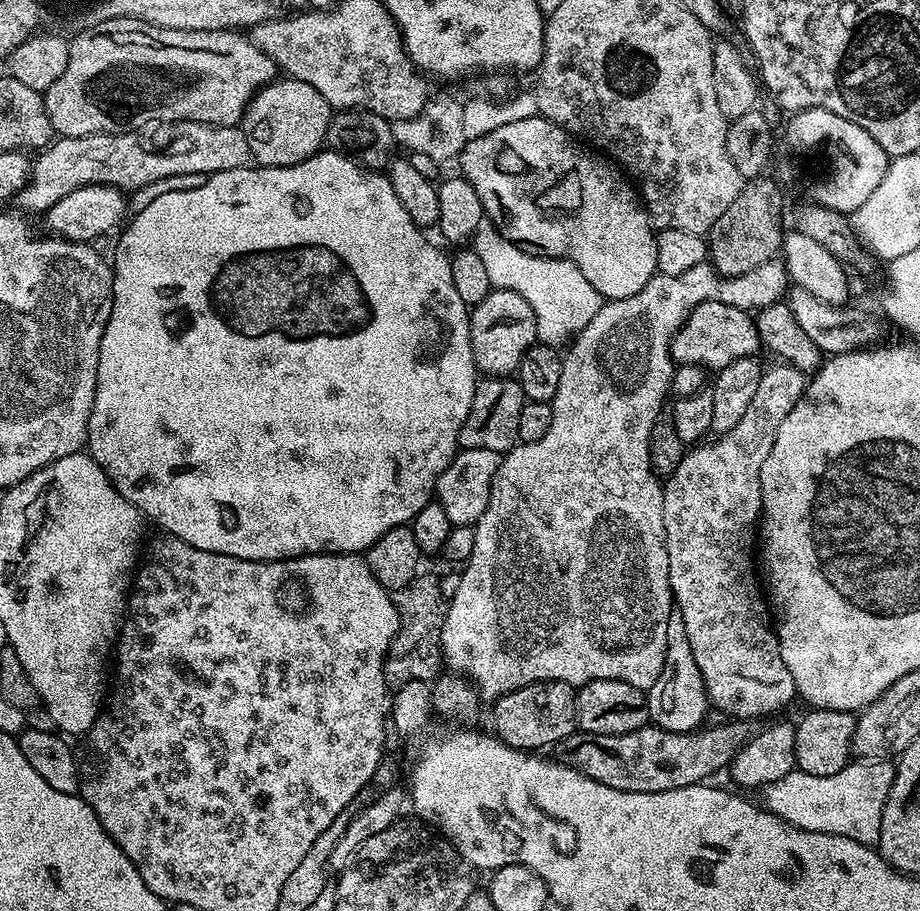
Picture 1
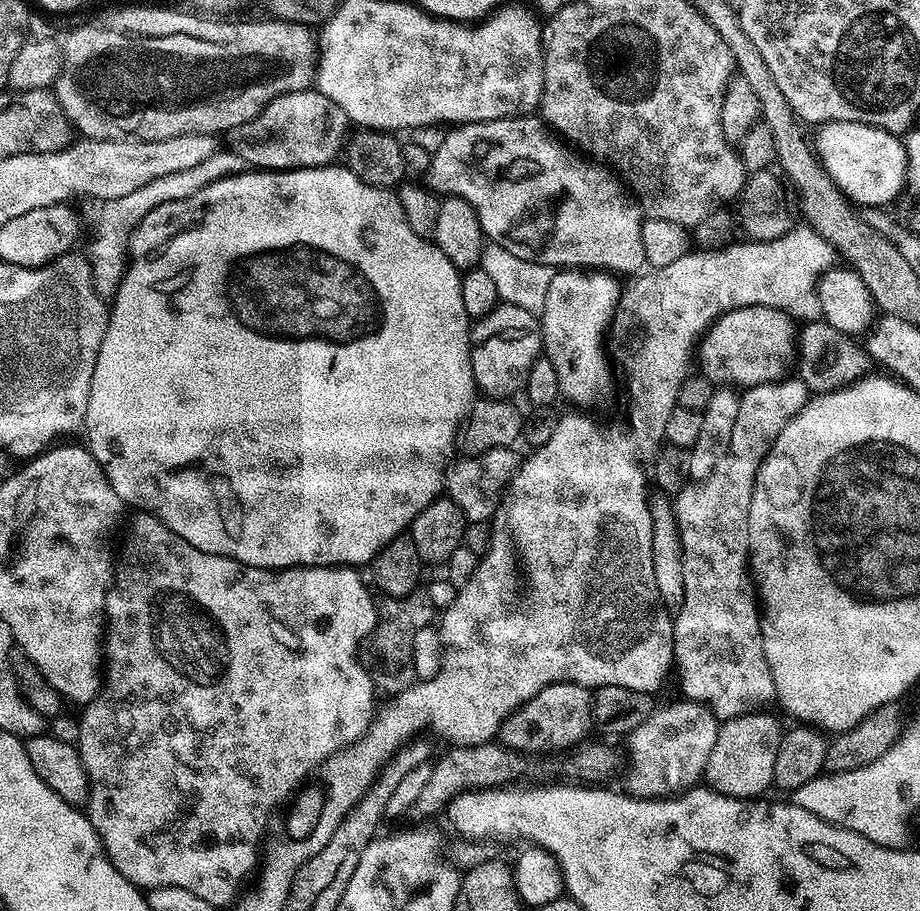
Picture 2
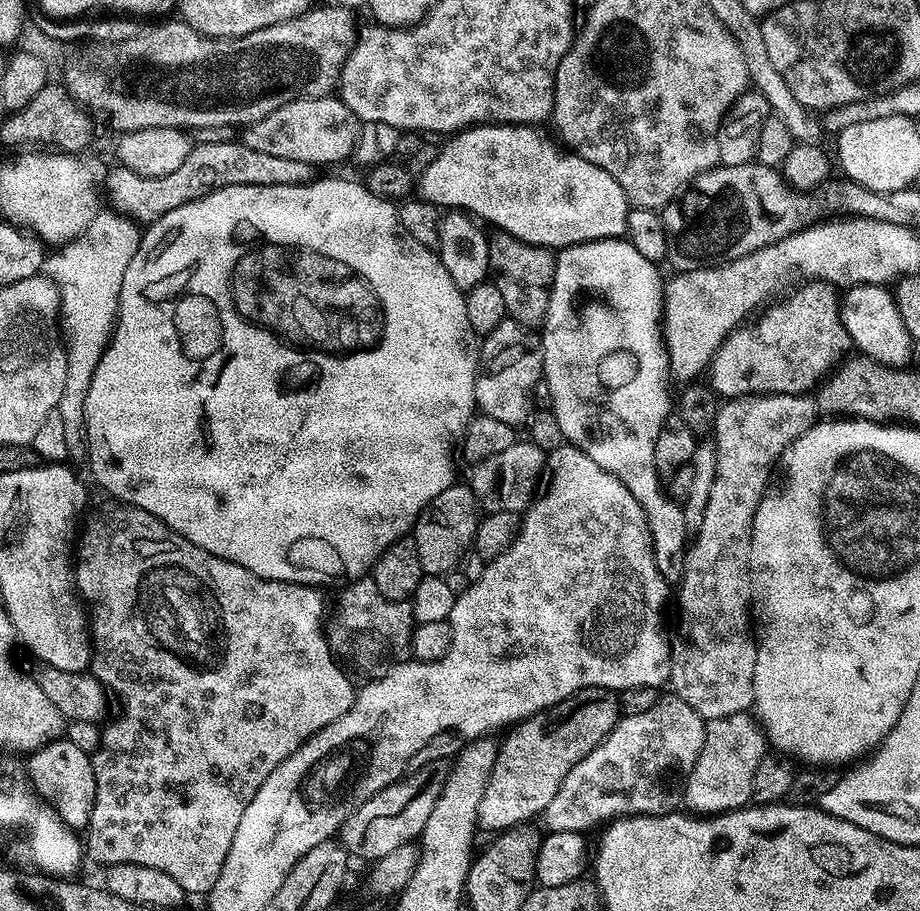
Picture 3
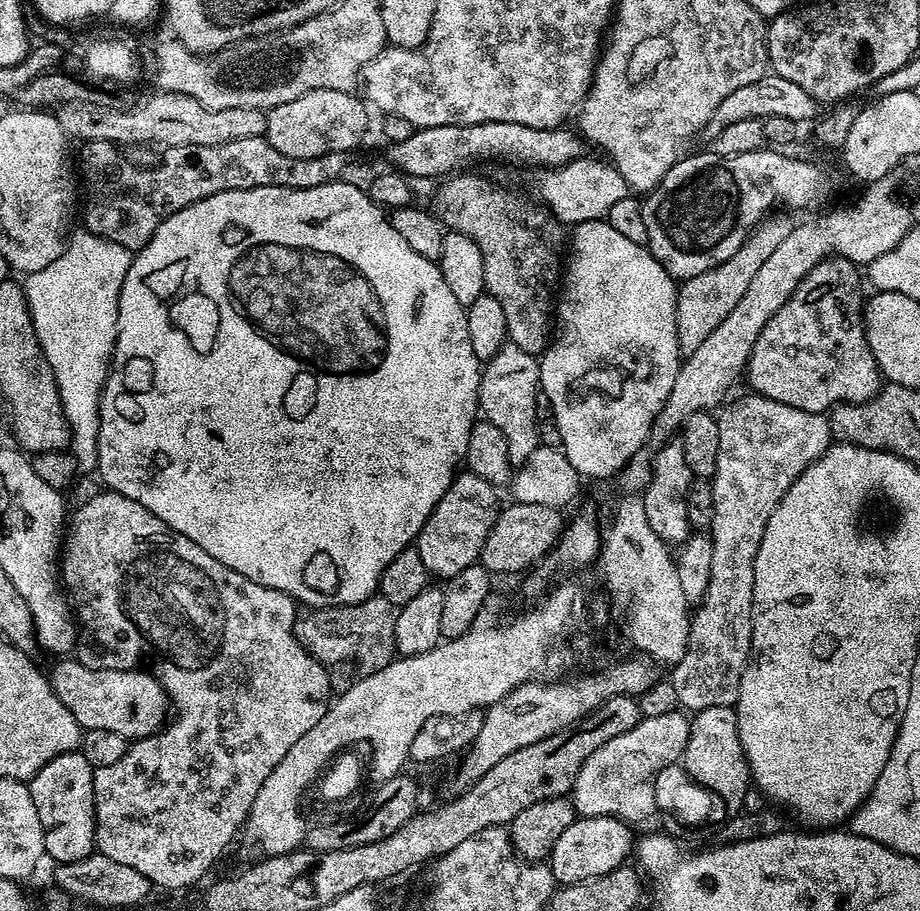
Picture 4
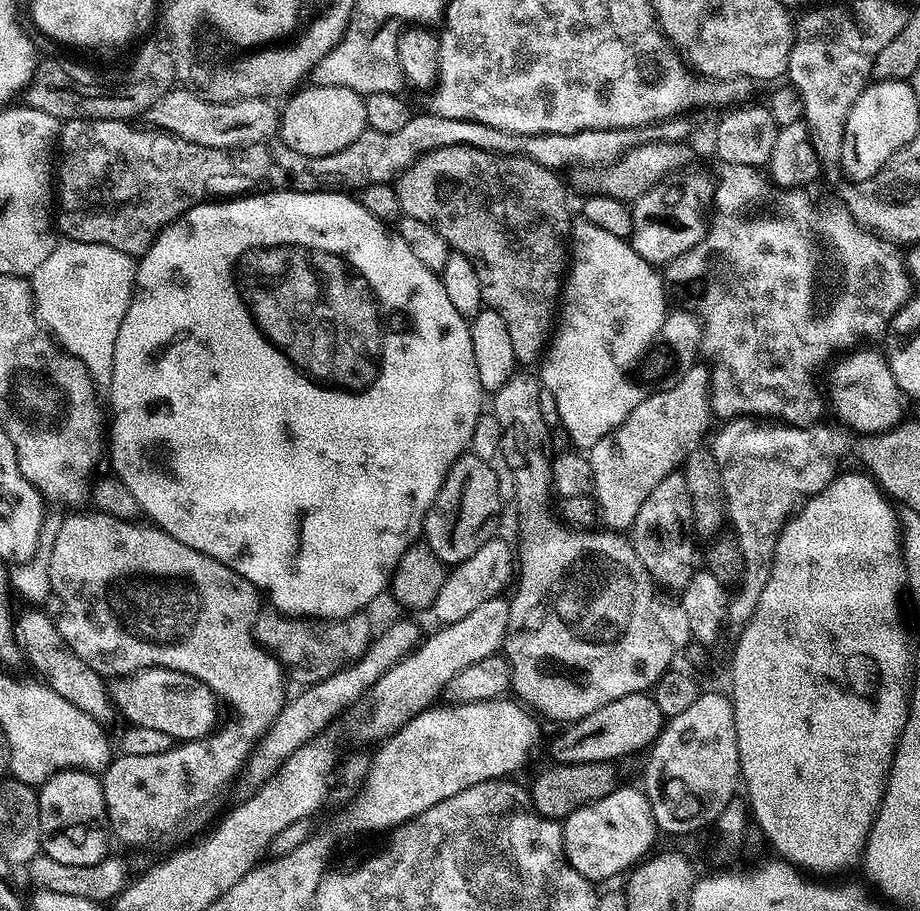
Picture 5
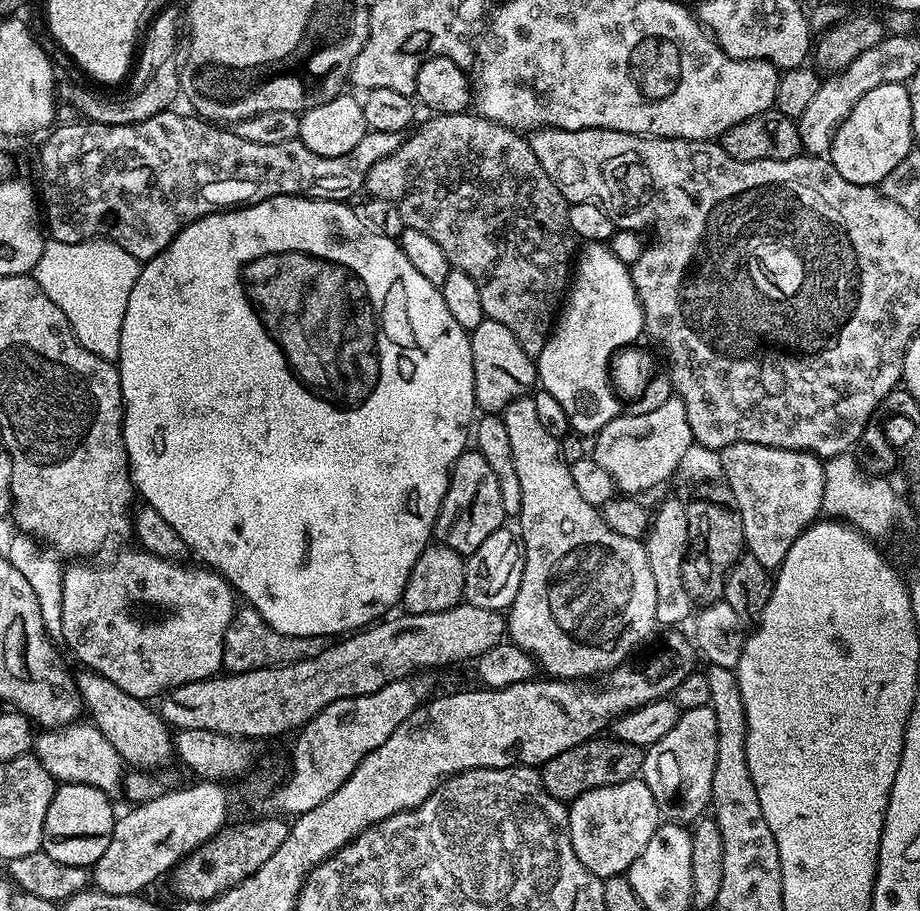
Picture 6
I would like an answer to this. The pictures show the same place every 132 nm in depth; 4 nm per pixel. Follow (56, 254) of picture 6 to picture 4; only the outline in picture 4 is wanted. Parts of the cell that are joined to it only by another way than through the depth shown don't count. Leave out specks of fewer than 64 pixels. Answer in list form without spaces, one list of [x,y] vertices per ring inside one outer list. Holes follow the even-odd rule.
[[[79,231],[67,237],[64,253],[50,262],[50,266],[27,273],[28,281],[23,281],[22,287],[40,351],[56,379],[72,431],[70,453],[81,473],[92,474],[98,462],[100,399],[112,367],[112,351],[116,349],[118,298],[134,252],[93,232]]]

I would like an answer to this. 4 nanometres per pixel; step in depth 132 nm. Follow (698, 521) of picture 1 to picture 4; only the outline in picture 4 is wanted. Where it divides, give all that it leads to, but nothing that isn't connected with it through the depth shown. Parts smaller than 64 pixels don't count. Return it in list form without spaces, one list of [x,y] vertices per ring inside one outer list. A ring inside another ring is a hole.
[[[747,395],[733,404],[725,403],[724,413],[719,413],[716,421],[718,462],[716,473],[710,481],[714,494],[714,518],[710,529],[714,558],[710,562],[710,582],[706,586],[706,594],[695,605],[694,615],[688,622],[686,654],[682,654],[670,673],[674,691],[678,693],[679,707],[692,714],[710,706],[731,708],[735,705],[740,678],[752,654],[754,558],[758,554],[766,522],[770,522],[770,514],[774,514],[778,502],[786,490],[794,486],[802,470],[806,470],[806,466],[810,466],[833,443],[827,415],[798,410],[798,406],[786,406],[765,396]]]

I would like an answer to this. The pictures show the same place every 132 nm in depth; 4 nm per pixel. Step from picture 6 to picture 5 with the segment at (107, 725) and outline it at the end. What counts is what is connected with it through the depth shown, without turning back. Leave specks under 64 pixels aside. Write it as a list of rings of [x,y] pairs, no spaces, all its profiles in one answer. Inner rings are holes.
[[[36,606],[27,610],[29,612],[17,615],[12,621],[12,633],[16,639],[19,655],[28,659],[29,666],[37,672],[33,673],[47,684],[50,690],[54,690],[54,694],[62,694],[66,702],[78,706],[78,710],[90,714],[95,720],[107,721],[107,716],[113,715],[114,708],[110,703],[105,677],[90,666],[86,666],[86,662],[82,662],[82,658],[78,658],[78,654],[74,654],[70,646],[66,646],[51,615],[48,617],[46,613],[40,612],[44,610]]]

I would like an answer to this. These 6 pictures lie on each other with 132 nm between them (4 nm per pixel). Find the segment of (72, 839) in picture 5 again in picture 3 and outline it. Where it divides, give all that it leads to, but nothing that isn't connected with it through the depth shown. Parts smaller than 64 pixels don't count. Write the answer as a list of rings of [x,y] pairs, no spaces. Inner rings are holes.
[[[61,738],[31,753],[27,760],[28,776],[33,784],[31,787],[34,792],[36,787],[37,794],[56,811],[57,818],[64,823],[63,827],[68,830],[87,829],[96,793],[91,755],[84,753],[67,738]]]

